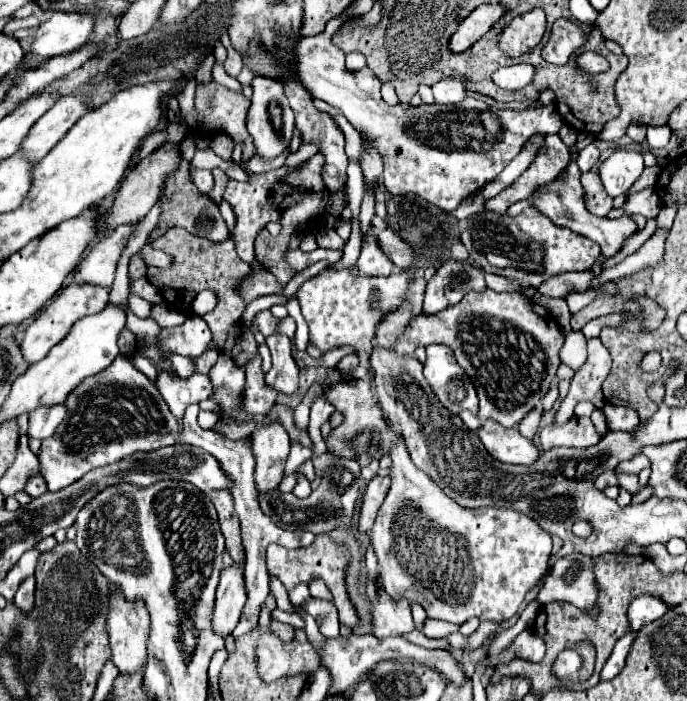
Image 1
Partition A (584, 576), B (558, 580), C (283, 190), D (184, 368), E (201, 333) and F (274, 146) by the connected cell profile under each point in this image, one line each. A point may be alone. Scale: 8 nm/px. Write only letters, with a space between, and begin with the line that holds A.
A B
C
D
E
F

